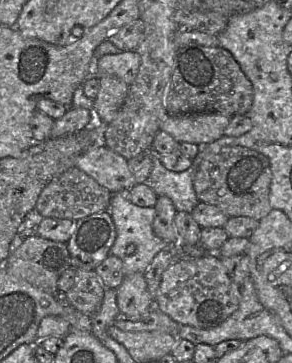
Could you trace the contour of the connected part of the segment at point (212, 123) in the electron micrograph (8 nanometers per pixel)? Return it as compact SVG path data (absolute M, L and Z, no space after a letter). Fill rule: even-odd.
M192 113L165 116L160 127L179 143L208 144L224 136L230 120L220 113Z

